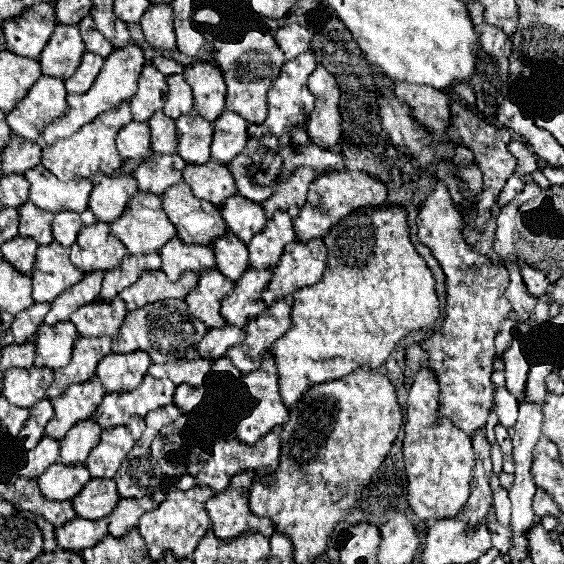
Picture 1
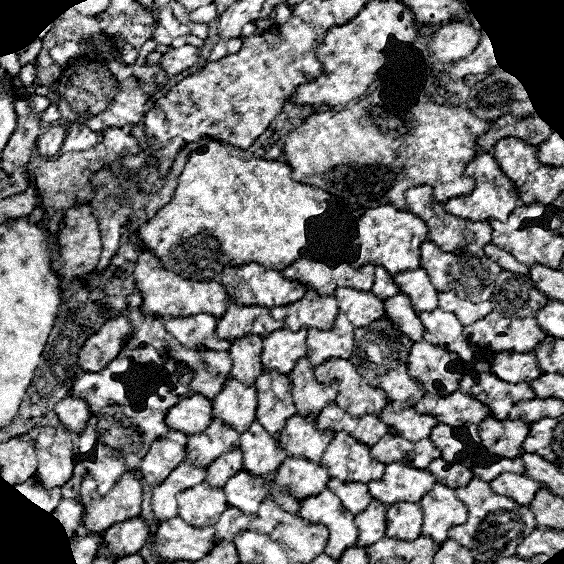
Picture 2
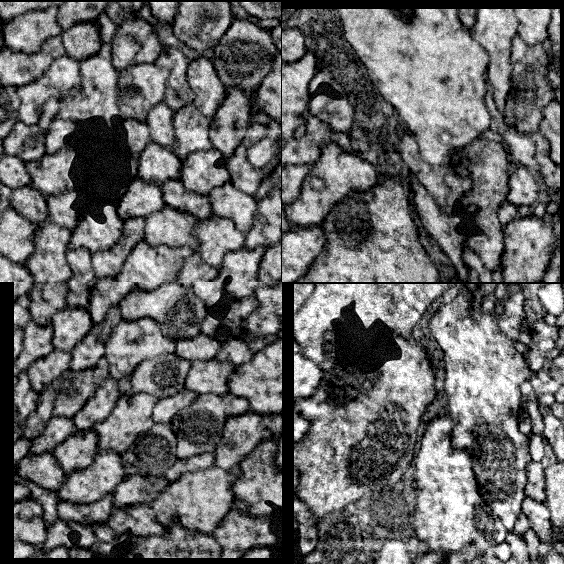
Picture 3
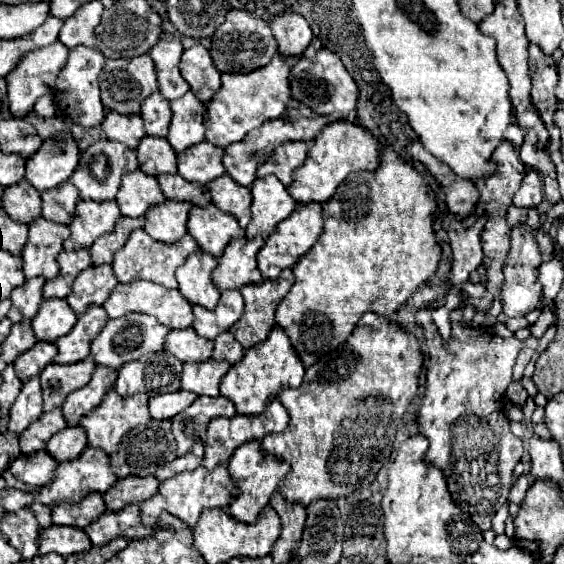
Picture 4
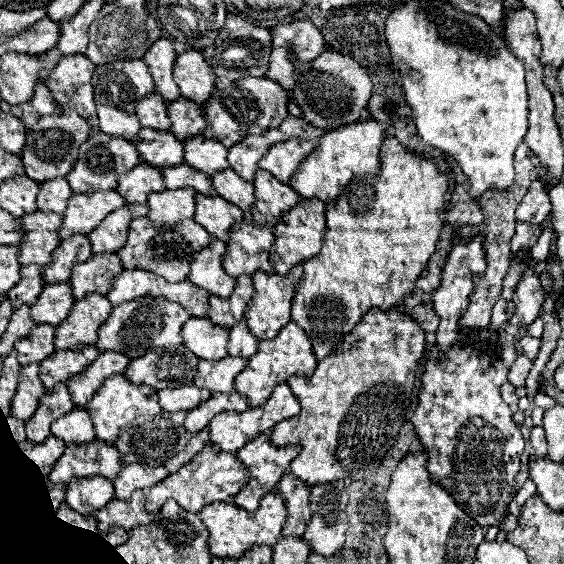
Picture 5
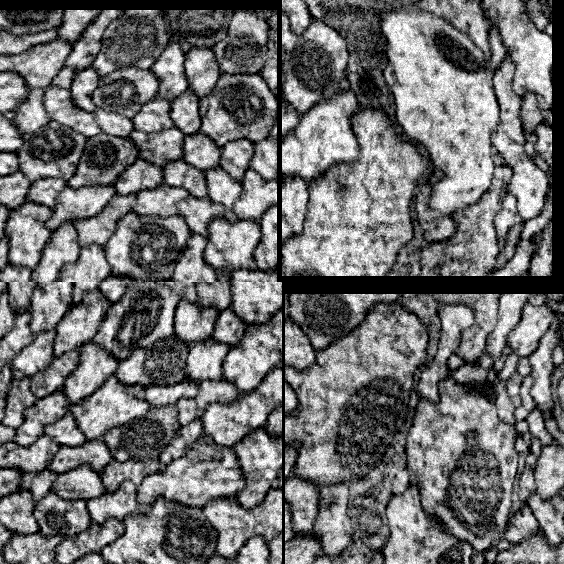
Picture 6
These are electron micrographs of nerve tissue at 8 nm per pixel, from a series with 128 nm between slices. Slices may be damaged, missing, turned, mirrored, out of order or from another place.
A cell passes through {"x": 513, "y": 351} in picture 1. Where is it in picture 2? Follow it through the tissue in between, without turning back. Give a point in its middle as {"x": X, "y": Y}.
{"x": 248, "y": 7}

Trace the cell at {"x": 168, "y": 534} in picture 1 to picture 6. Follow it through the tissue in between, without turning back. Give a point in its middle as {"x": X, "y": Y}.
{"x": 205, "y": 473}

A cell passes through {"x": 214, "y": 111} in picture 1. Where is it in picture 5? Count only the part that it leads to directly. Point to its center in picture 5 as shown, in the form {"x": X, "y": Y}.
{"x": 194, "y": 77}

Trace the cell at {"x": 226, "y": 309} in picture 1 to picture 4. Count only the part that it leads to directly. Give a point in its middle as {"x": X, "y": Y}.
{"x": 237, "y": 267}

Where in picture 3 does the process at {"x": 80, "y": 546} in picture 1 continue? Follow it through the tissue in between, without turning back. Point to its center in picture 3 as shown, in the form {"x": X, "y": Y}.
{"x": 85, "y": 514}

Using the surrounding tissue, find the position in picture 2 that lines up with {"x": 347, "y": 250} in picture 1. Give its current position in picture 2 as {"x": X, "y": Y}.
{"x": 219, "y": 246}

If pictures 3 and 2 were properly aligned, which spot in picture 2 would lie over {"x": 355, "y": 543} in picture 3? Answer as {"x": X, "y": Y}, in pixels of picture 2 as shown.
{"x": 474, "y": 86}

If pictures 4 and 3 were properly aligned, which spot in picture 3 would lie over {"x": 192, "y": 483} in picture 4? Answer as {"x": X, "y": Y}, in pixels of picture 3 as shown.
{"x": 205, "y": 475}

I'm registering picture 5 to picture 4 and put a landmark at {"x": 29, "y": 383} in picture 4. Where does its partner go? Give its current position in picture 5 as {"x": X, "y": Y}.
{"x": 32, "y": 375}

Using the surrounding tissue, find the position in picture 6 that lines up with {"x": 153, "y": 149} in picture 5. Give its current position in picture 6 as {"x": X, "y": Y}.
{"x": 153, "y": 153}

